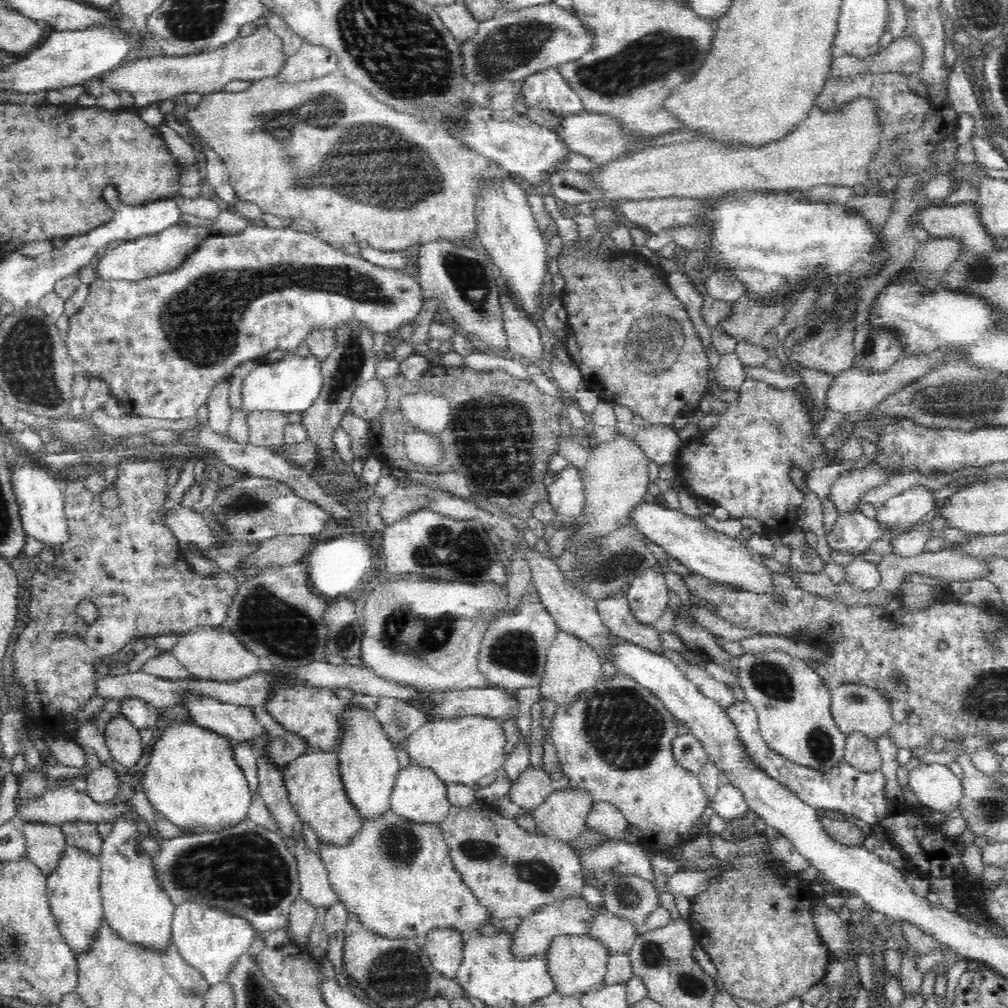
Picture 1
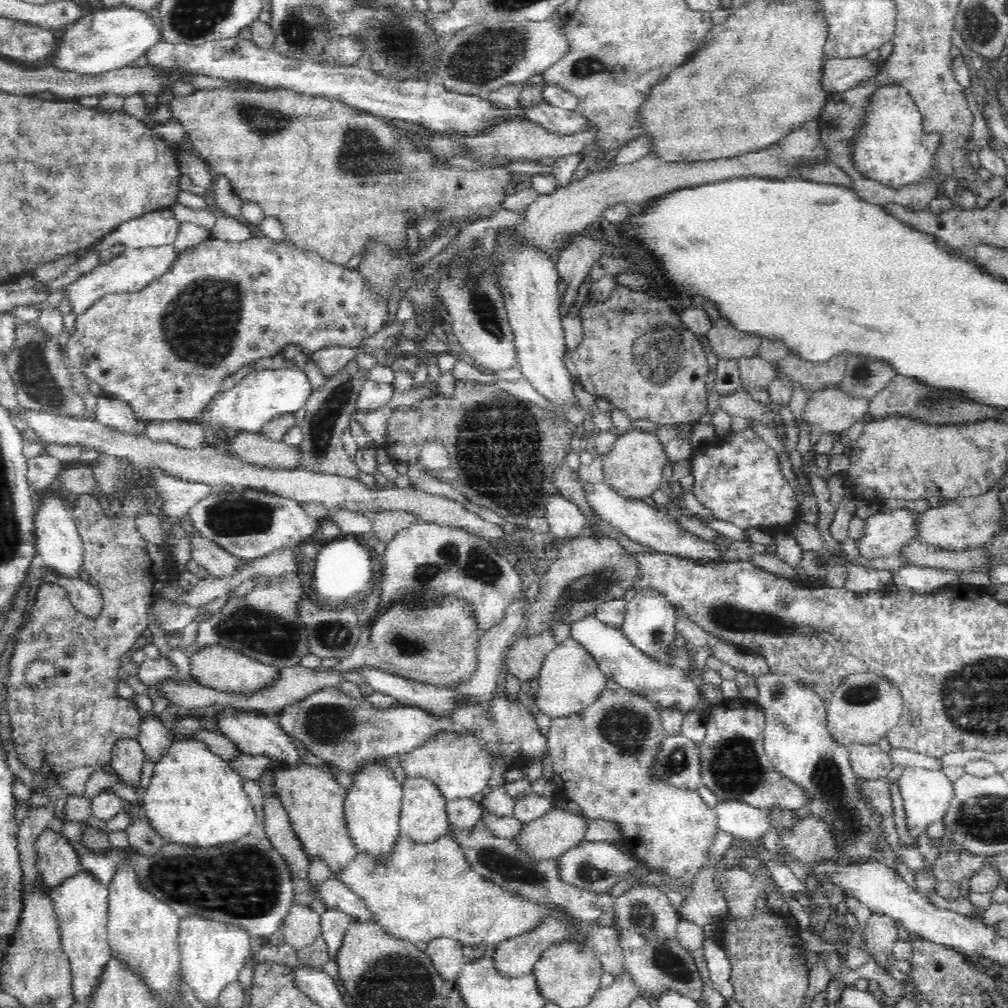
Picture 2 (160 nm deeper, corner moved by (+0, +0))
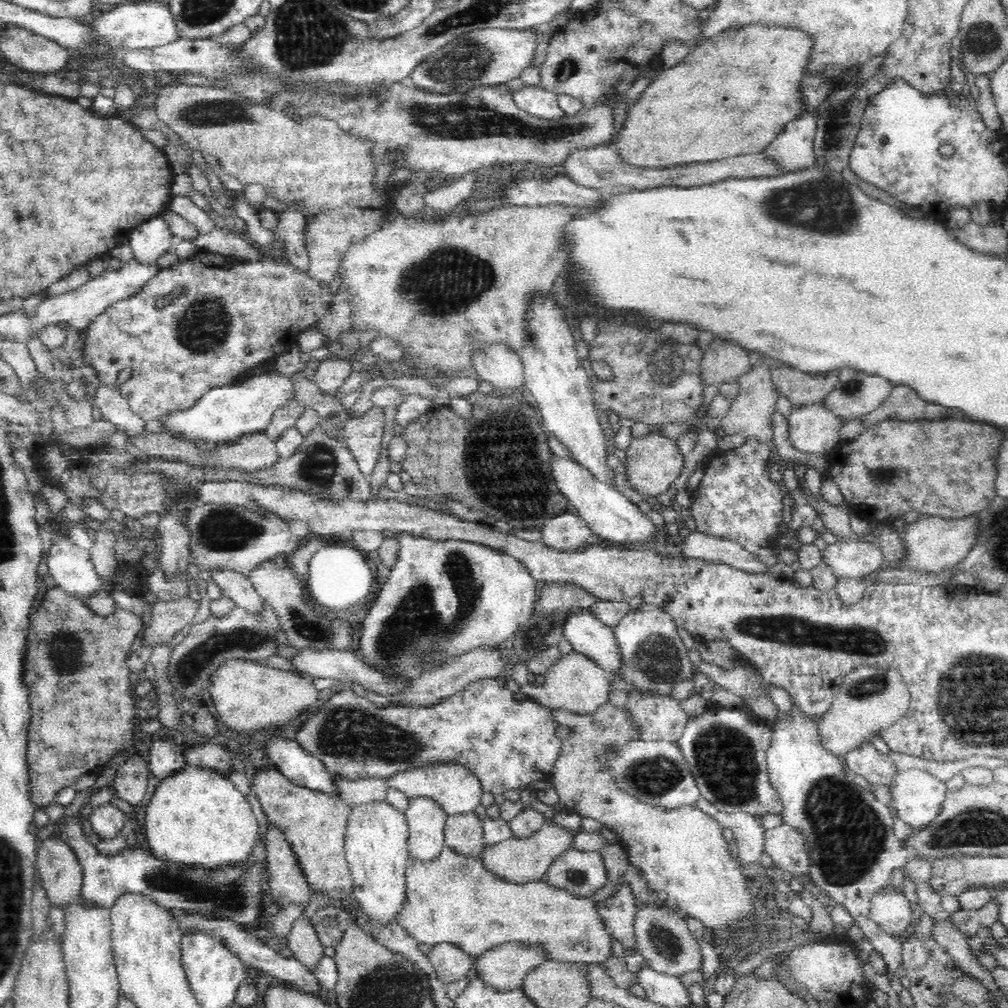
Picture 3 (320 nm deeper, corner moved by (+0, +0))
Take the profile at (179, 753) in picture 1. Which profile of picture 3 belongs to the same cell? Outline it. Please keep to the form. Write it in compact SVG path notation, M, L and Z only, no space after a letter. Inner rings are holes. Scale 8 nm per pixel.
M188 762L157 782L150 803L141 813L149 851L152 854L167 862L202 865L209 869L241 863L250 858L258 838L259 814L254 800L242 793L228 775L223 775L220 771L204 766L202 763Z

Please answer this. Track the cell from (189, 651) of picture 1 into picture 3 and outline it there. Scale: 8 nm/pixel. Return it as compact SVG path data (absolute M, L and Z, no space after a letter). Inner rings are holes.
M229 658L221 662L209 676L207 686L221 721L228 728L244 734L283 728L318 700L320 691L312 684L313 678L300 676L296 671L286 671L262 665L259 661Z

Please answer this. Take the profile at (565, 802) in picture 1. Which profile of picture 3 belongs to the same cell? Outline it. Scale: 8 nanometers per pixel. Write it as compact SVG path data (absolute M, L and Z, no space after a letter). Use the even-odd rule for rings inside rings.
M546 821L534 834L527 837L512 837L495 845L486 845L481 857L486 869L510 882L525 883L540 881L550 864L558 856L574 847L576 834L566 830L556 821Z

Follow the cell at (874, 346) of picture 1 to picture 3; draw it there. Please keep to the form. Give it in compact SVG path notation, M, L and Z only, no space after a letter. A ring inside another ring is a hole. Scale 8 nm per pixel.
M842 368L839 381L824 402L848 422L874 410L892 389L890 379L854 368Z

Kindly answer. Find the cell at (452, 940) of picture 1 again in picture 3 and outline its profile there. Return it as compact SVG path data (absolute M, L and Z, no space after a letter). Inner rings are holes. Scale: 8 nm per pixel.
M450 942L435 944L431 948L428 957L437 978L447 986L466 976L472 964L474 964L472 955L460 950Z

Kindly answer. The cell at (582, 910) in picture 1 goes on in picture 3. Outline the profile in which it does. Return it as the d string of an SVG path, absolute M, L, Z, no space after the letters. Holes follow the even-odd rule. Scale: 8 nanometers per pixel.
M505 942L474 958L478 977L503 991L523 986L526 975L548 957L544 945Z

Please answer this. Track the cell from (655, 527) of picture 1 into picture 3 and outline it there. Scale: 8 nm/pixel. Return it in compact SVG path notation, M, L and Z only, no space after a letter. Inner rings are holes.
M554 456L552 474L560 492L569 500L569 504L577 508L578 514L584 517L591 532L602 539L610 540L619 546L622 543L632 543L636 540L648 541L656 534L656 524L650 520L648 513L642 512L637 504L622 494L622 491L618 491L610 483L600 481L596 475L576 460Z

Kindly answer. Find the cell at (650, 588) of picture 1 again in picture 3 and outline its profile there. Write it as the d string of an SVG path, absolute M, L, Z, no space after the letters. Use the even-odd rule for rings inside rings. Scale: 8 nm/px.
M642 602L638 610L630 611L615 627L614 633L624 657L622 680L645 693L670 696L677 682L694 675L688 650L678 636L673 617L654 602Z

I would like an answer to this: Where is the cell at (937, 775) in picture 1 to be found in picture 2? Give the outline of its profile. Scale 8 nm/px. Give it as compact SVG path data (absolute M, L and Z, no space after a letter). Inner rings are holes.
M905 767L899 776L899 790L903 800L903 808L906 814L906 826L914 843L917 837L935 821L942 820L950 808L950 802L954 798L954 784L950 778L940 769L928 769L918 767Z

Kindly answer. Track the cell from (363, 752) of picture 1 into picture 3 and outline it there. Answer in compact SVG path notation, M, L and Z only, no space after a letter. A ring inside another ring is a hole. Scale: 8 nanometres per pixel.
M386 799L351 807L345 826L345 854L352 869L353 895L370 913L374 925L394 921L405 897L405 866L409 858L406 815Z

